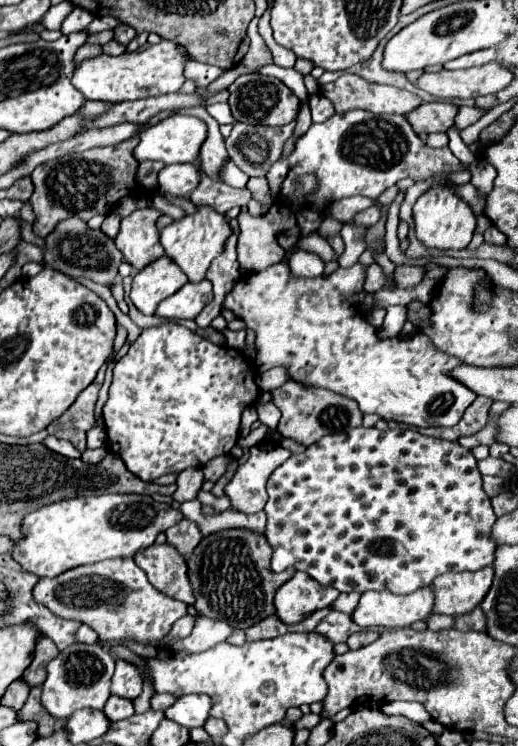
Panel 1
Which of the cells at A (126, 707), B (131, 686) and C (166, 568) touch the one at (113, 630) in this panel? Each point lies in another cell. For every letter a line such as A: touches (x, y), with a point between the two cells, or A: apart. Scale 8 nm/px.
A: apart
B: apart
C: touches (155, 587)

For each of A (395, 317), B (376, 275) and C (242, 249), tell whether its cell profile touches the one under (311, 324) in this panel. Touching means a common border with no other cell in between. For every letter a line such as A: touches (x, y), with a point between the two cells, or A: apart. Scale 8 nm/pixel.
A: touches (384, 338)
B: touches (364, 277)
C: touches (263, 269)

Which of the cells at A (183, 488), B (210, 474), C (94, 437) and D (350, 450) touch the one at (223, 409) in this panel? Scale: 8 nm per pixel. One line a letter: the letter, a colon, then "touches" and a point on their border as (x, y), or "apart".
A: touches (190, 467)
B: touches (215, 457)
C: touches (106, 436)
D: apart

